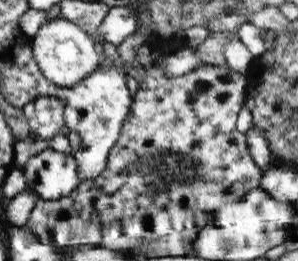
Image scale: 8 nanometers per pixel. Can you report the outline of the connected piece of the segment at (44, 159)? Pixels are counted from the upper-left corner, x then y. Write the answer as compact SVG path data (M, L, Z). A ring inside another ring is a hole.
M41 149L25 163L23 175L44 201L68 197L79 187L76 160L68 153Z

